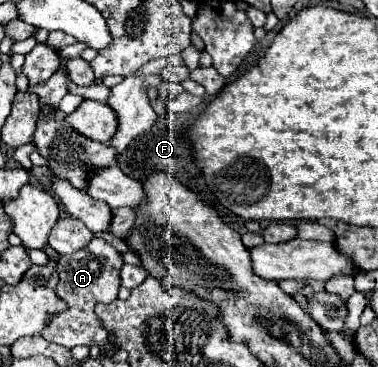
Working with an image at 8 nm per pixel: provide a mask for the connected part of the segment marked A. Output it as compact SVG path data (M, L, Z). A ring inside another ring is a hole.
M92 238L86 248L74 254L64 254L56 264L60 274L56 294L62 300L66 300L68 310L54 316L50 324L42 330L42 336L66 348L74 348L78 344L84 346L98 344L98 348L104 348L108 342L108 332L102 328L102 322L94 316L94 306L98 302L112 302L118 296L122 264L124 264L122 254L116 248L112 248L104 238Z

